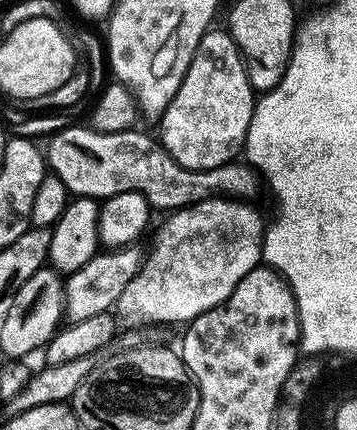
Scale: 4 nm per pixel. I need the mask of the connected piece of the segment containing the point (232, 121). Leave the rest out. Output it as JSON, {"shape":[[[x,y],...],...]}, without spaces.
{"shape":[[[212,27],[197,43],[193,63],[181,79],[177,95],[169,103],[157,122],[158,140],[167,153],[193,171],[205,171],[213,167],[228,165],[240,156],[247,144],[249,119],[253,119],[256,90],[251,88],[247,78],[247,66],[235,46],[230,32],[223,33],[218,27]]]}

